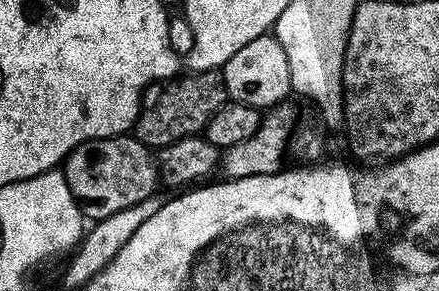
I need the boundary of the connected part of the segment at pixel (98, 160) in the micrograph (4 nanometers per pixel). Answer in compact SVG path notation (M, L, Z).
M129 133L110 139L92 139L89 143L79 145L65 158L63 170L71 193L81 205L82 215L89 221L111 217L111 213L119 213L121 209L131 209L133 205L139 205L141 201L154 195L159 187L154 152Z

